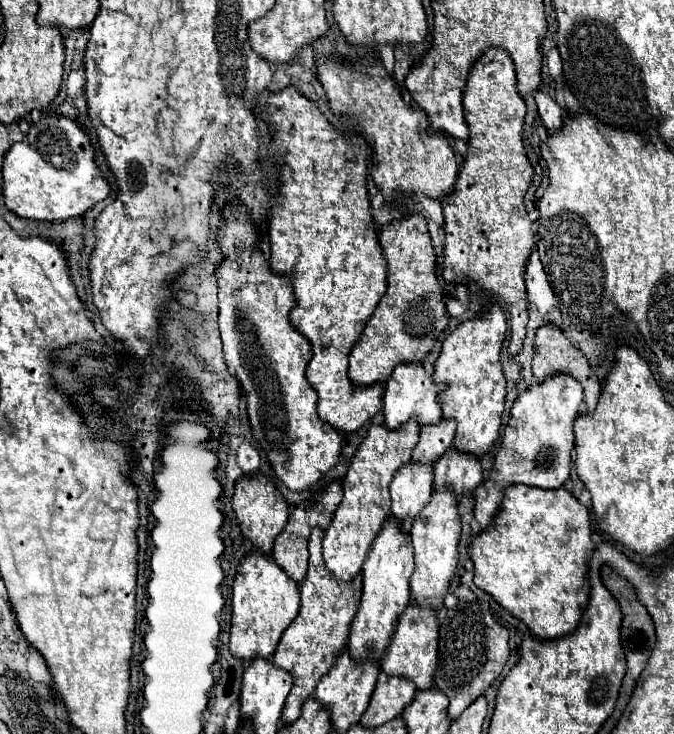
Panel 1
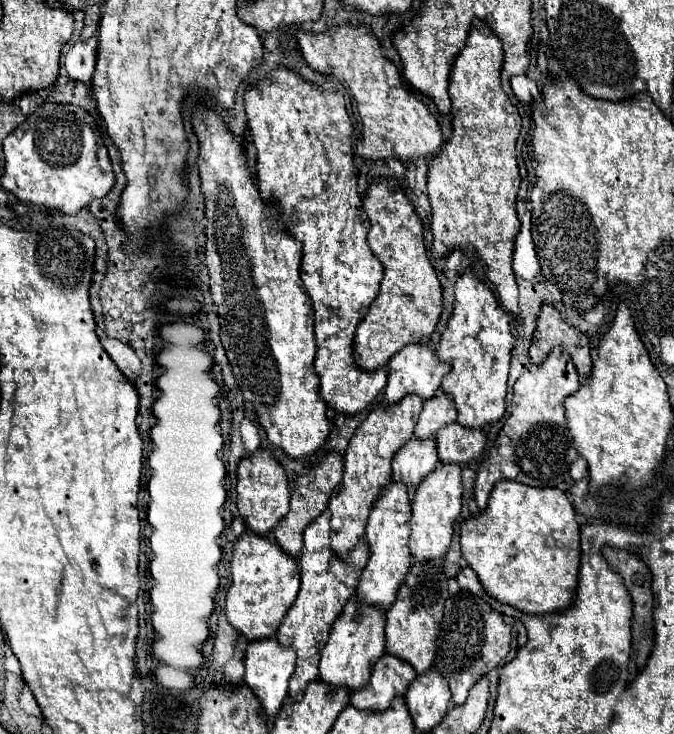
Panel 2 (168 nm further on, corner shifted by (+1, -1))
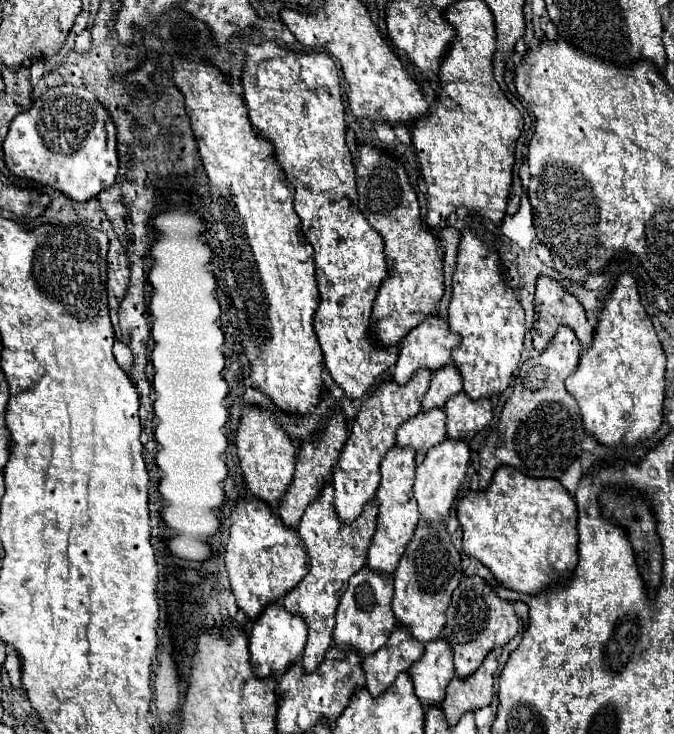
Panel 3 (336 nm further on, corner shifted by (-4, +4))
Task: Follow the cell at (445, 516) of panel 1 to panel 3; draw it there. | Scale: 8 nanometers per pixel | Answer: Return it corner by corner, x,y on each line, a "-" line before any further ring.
445,439
441,441
439,445
431,447
423,459
423,463
417,467
417,475
415,475
415,485
413,485
413,491
415,491
415,499
419,503
419,513
421,513
421,519
425,521
441,521
453,501
457,499
457,493
459,493
459,487
465,479
465,473
467,473
467,463
469,463
469,445
465,439

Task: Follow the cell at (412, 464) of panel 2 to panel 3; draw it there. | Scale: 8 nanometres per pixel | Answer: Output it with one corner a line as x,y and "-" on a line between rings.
445,409
419,411
415,417
401,423
397,429
397,445
413,447
415,451
427,453
433,445
441,443
447,437
445,433

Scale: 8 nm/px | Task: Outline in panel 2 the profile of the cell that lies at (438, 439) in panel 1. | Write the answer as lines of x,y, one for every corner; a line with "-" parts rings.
440,392
432,402
424,402
424,408
420,412
420,420
414,430
414,438
416,440
434,438
440,428
444,428
452,422
456,422
456,408

